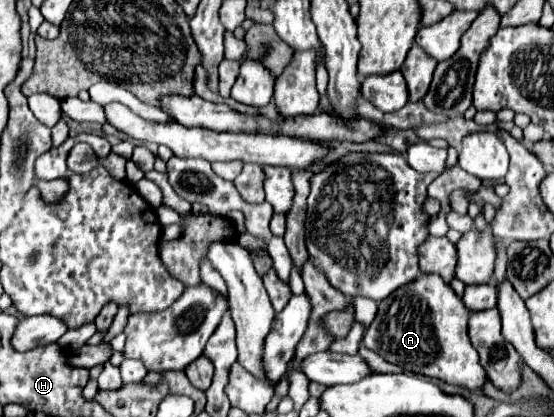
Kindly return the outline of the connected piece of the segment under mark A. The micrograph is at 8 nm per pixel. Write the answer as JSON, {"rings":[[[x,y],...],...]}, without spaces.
{"rings":[[[420,273],[412,283],[378,303],[378,313],[364,335],[364,345],[386,361],[412,373],[438,377],[478,391],[486,373],[478,363],[478,351],[468,337],[468,315],[470,311],[462,299],[440,275]]]}

